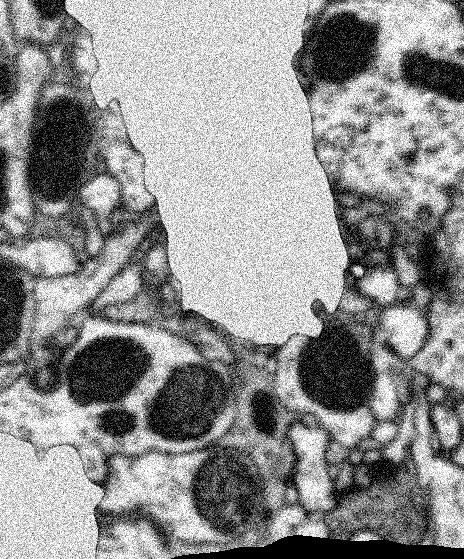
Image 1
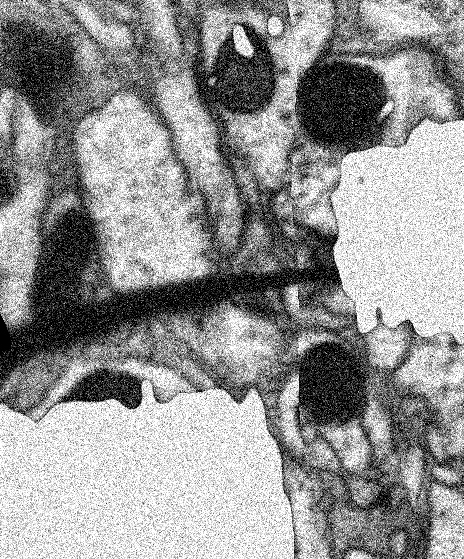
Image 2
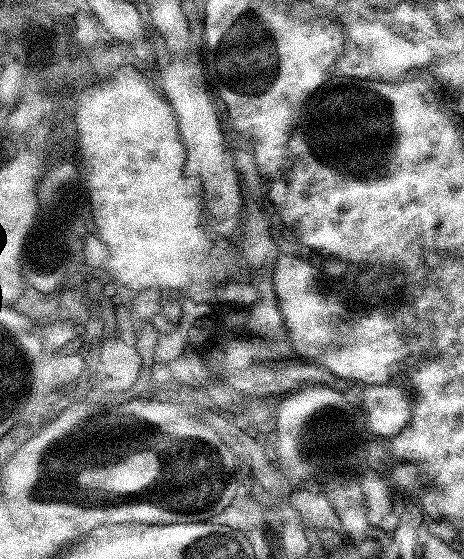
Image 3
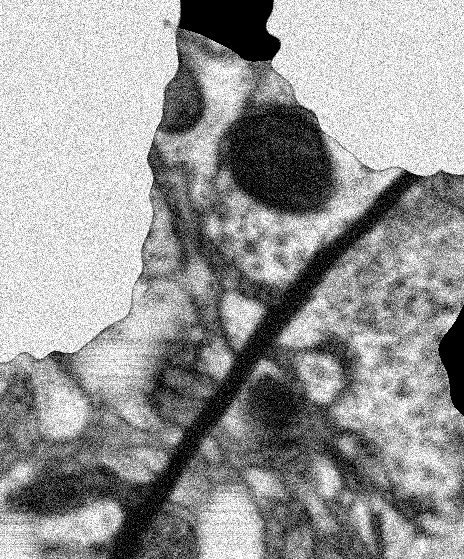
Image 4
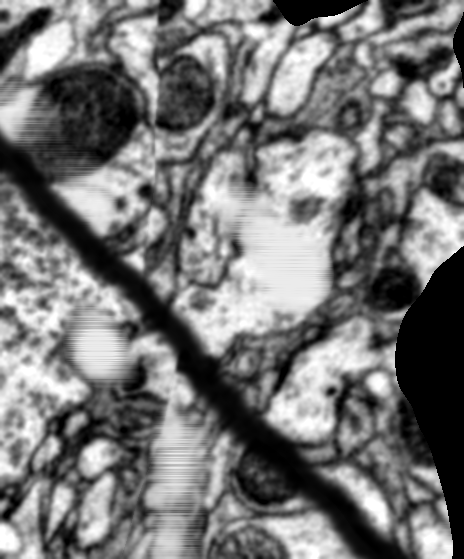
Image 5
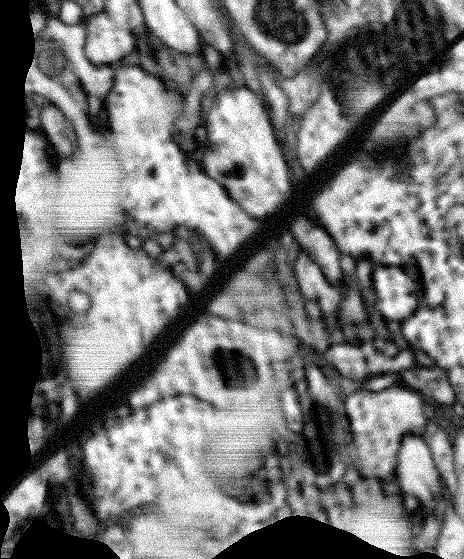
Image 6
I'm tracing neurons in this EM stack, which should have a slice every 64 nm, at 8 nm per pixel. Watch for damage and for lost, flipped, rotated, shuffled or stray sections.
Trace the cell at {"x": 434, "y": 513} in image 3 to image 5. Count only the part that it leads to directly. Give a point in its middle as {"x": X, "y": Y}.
{"x": 51, "y": 447}

